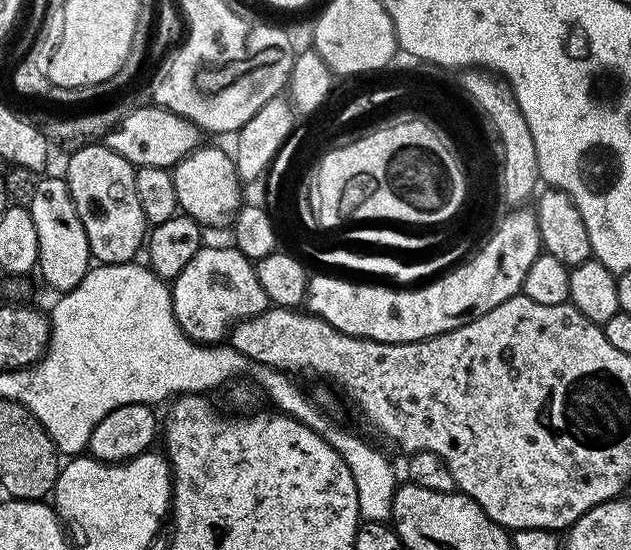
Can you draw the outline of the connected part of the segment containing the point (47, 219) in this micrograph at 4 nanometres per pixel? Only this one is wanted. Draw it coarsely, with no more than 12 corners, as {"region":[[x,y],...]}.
{"region":[[63,177],[26,205],[38,274],[56,292],[82,284],[94,259]]}

